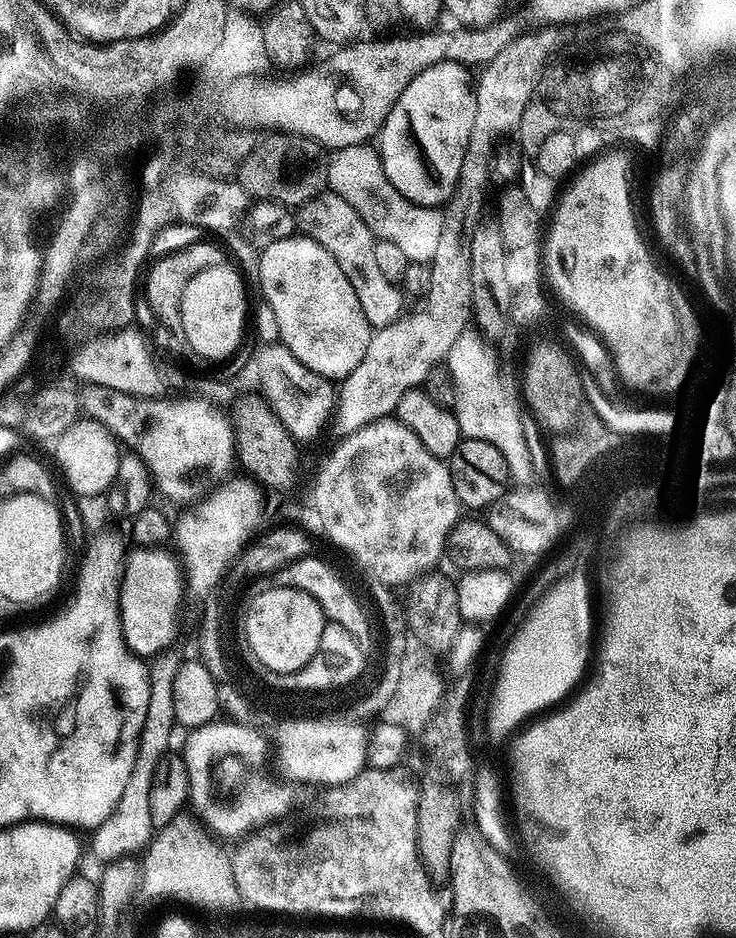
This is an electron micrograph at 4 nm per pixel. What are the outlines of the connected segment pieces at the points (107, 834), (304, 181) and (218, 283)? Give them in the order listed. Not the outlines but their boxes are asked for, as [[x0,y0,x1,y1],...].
[[91,651,182,860],[238,134,328,209],[182,262,250,360]]

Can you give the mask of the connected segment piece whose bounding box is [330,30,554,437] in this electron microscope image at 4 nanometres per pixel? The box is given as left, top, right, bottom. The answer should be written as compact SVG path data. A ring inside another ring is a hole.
M532 30L529 36L520 36L509 39L508 44L488 64L479 69L480 77L475 77L474 91L476 94L476 109L474 110L474 126L470 130L470 138L466 145L466 154L462 162L460 180L456 184L456 190L448 201L447 212L442 226L442 238L438 238L438 246L434 250L434 258L430 262L432 273L430 274L430 290L422 297L422 302L416 309L405 311L400 319L395 320L390 326L378 328L373 331L370 338L370 346L366 346L366 354L362 354L362 362L350 370L350 374L339 381L336 392L335 411L331 416L330 428L340 432L341 437L354 434L362 426L370 426L370 422L383 420L395 413L402 394L406 394L411 388L420 388L423 380L436 368L436 363L443 361L448 355L450 346L458 339L461 332L465 331L470 318L470 305L472 303L471 274L470 274L470 246L471 238L478 223L476 212L484 206L484 190L488 186L488 176L493 167L494 149L499 136L515 133L520 124L522 110L526 110L526 102L530 102L534 86L538 82L539 71L544 67L541 61L548 48L552 47L554 37L546 30Z

